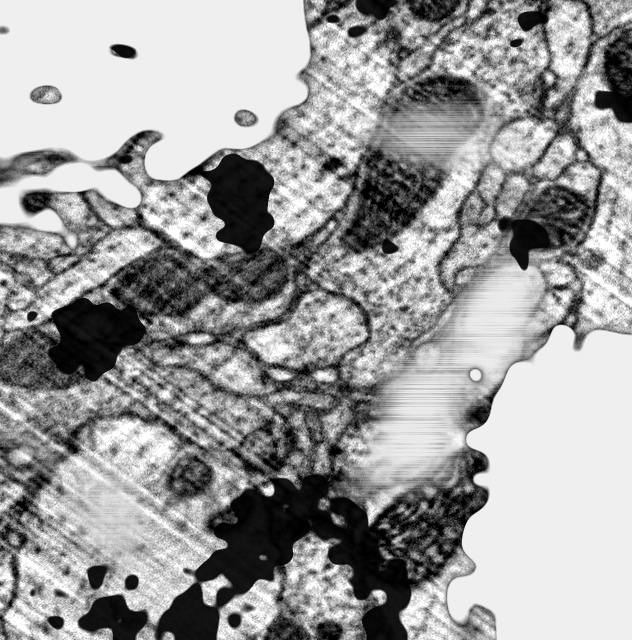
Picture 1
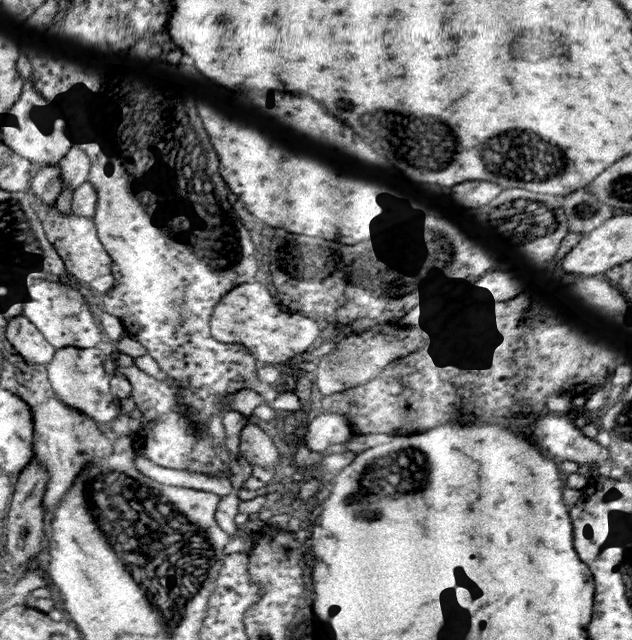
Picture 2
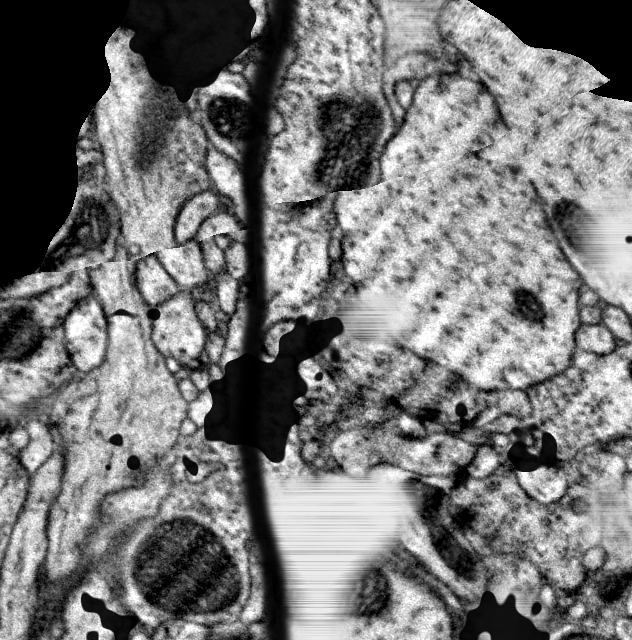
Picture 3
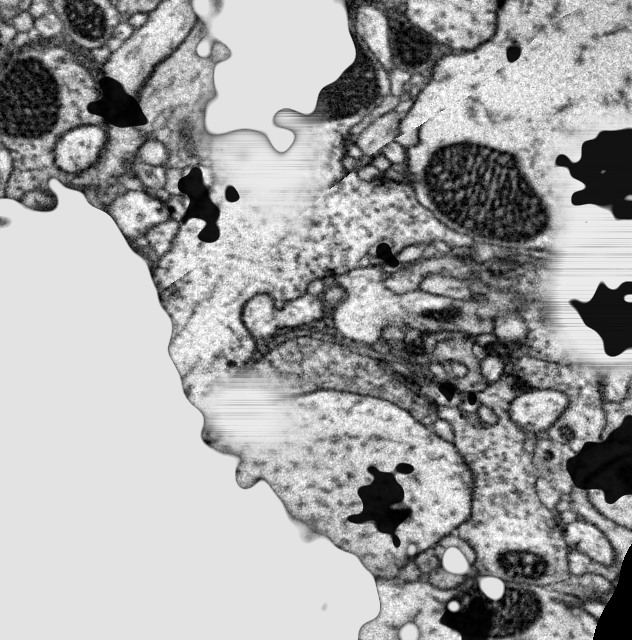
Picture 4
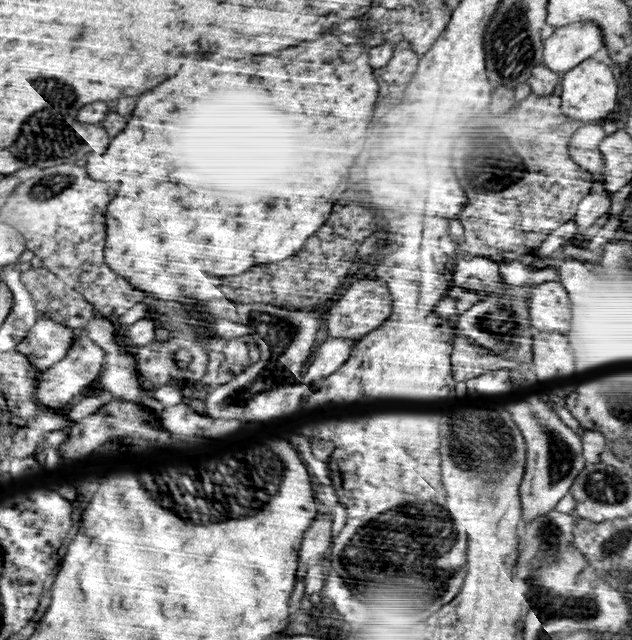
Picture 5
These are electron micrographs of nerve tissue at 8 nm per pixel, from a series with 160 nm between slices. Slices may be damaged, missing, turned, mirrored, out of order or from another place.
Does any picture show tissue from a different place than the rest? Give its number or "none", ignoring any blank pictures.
none

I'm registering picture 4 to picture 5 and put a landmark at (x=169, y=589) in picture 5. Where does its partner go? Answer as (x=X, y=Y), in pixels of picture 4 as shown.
(x=570, y=115)

